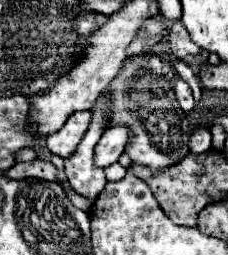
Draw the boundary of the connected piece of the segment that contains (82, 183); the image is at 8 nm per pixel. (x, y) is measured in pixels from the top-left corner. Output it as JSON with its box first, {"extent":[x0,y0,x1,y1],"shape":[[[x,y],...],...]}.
{"extent":[64,93,110,201],"shape":[[[102,93],[92,109],[92,123],[86,135],[82,137],[74,155],[64,159],[64,173],[68,177],[68,183],[76,193],[80,193],[90,201],[94,201],[106,185],[104,169],[94,165],[94,147],[100,141],[108,123],[110,123],[110,93]]]}

